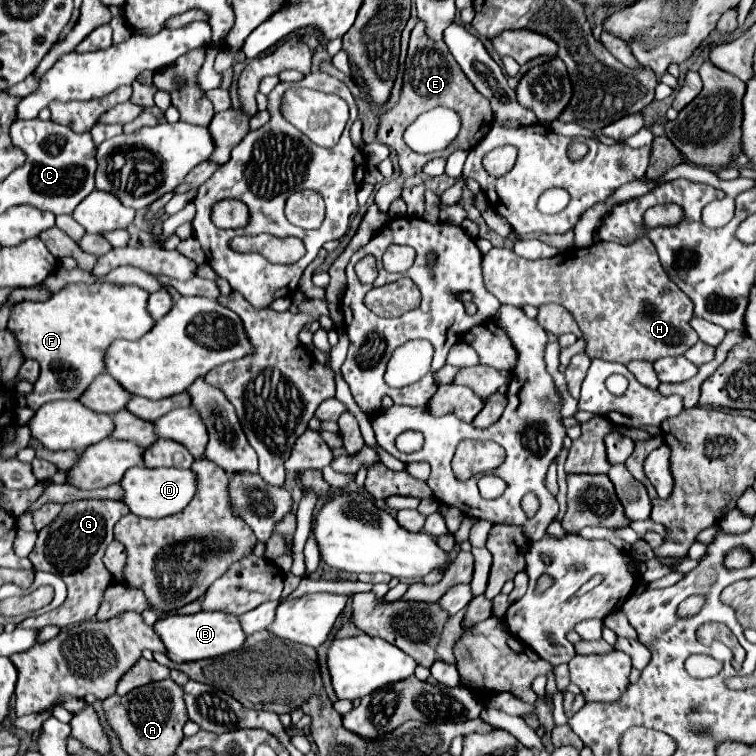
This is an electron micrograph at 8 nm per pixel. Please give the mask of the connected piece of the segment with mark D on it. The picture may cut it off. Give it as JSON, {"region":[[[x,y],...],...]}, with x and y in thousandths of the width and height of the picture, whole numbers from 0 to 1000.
{"region":[[[180,616],[172,619],[161,632],[164,646],[164,664],[169,667],[172,677],[190,685],[217,685],[241,677],[251,661],[257,659],[262,640],[262,630],[254,622],[238,622],[238,619],[193,619]]]}

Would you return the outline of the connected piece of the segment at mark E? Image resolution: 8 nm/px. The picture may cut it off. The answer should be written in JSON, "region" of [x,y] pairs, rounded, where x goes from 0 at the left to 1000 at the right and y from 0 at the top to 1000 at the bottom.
{"region":[[[553,29],[542,45],[542,63],[540,63],[540,74],[537,74],[537,95],[534,95],[534,116],[532,116],[532,130],[529,135],[505,153],[503,159],[503,169],[500,169],[500,185],[516,196],[524,198],[526,209],[529,209],[529,233],[511,241],[495,259],[495,267],[503,270],[503,275],[508,280],[513,280],[516,270],[529,262],[532,254],[532,243],[540,233],[545,233],[548,228],[556,228],[558,220],[566,212],[553,212],[553,206],[548,206],[548,201],[537,193],[534,188],[534,172],[558,151],[571,146],[574,140],[593,140],[601,143],[608,153],[611,153],[611,177],[603,180],[603,185],[582,204],[590,209],[593,201],[598,198],[624,198],[651,169],[653,153],[646,138],[646,130],[635,127],[635,122],[630,122],[630,116],[624,114],[624,108],[616,106],[614,95],[608,93],[608,87],[603,85],[603,79],[598,79],[598,71],[593,66],[593,61],[587,56],[574,56],[571,50],[563,48],[561,42],[561,32]]]}

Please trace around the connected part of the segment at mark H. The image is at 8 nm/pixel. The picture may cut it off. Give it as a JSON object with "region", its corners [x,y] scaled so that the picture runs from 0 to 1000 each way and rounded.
{"region":[[[853,312],[828,325],[815,320],[786,320],[778,328],[759,328],[722,344],[696,344],[672,328],[651,328],[638,341],[638,354],[640,378],[661,397],[661,402],[677,402],[683,407],[693,407],[696,402],[709,407],[728,399],[743,402],[762,421],[772,450],[778,452],[775,468],[780,474],[799,474],[820,481],[831,481],[833,476],[844,474],[868,479],[878,471],[899,471],[910,460],[913,463],[905,471],[921,484],[929,484],[944,474],[947,460],[931,455],[913,431],[918,418],[915,399],[910,392],[905,392],[905,386],[899,386],[899,381],[894,381],[894,376],[889,376],[889,370],[884,370],[884,362],[873,352],[865,323]]]}

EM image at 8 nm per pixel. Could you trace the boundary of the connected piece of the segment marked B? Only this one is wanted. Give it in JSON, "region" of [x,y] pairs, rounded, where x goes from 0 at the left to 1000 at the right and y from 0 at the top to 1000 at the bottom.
{"region":[[[262,810],[254,815],[225,815],[220,820],[206,823],[204,833],[214,844],[222,860],[220,862],[222,870],[235,878],[302,865],[307,860],[315,860],[325,847],[325,839],[317,828],[315,815],[307,815],[302,810]]]}

